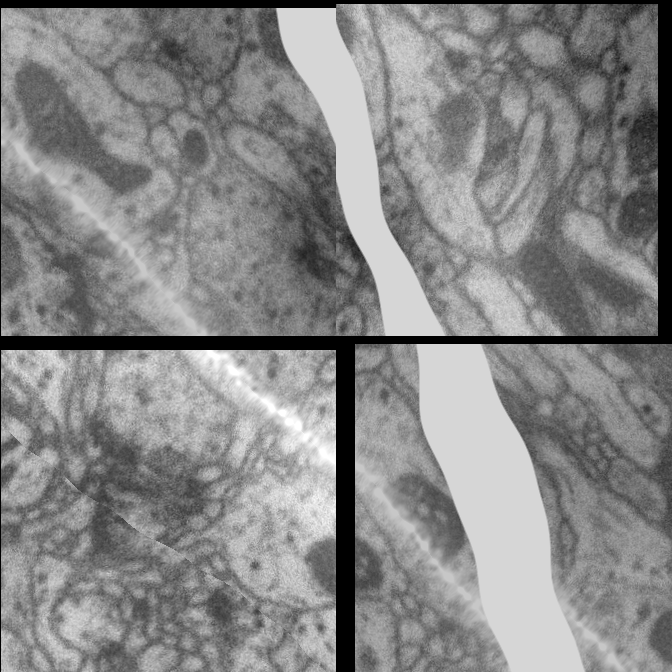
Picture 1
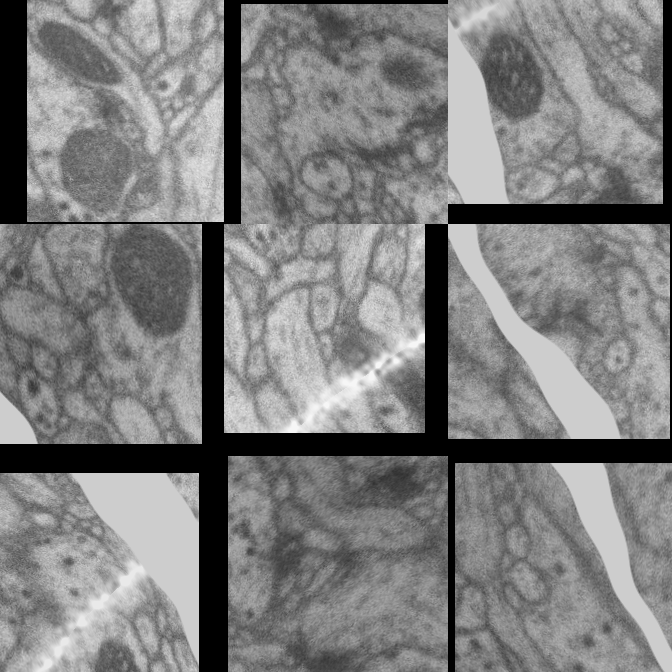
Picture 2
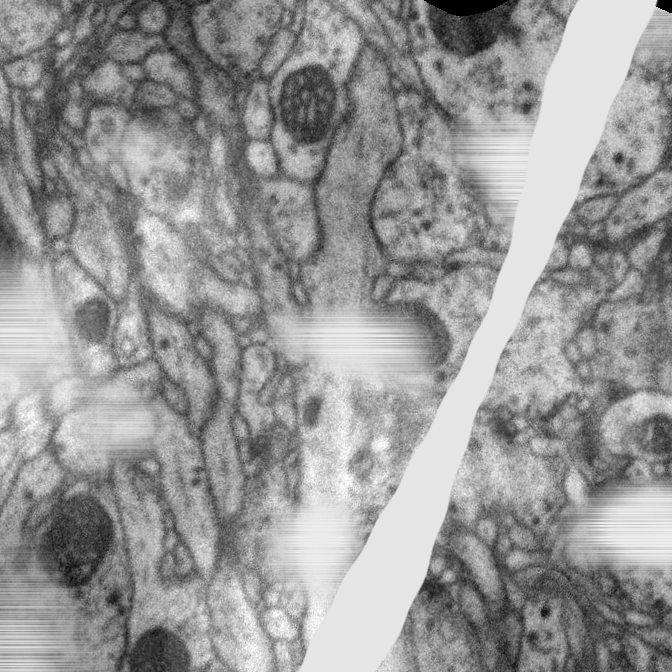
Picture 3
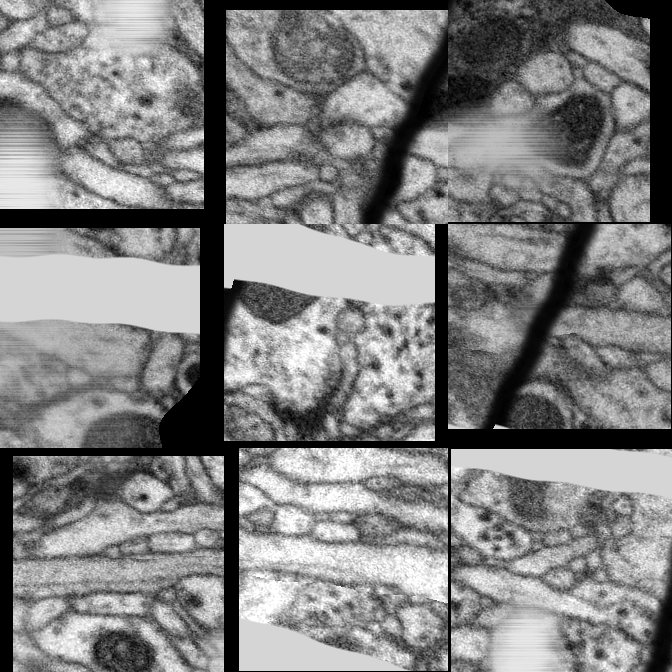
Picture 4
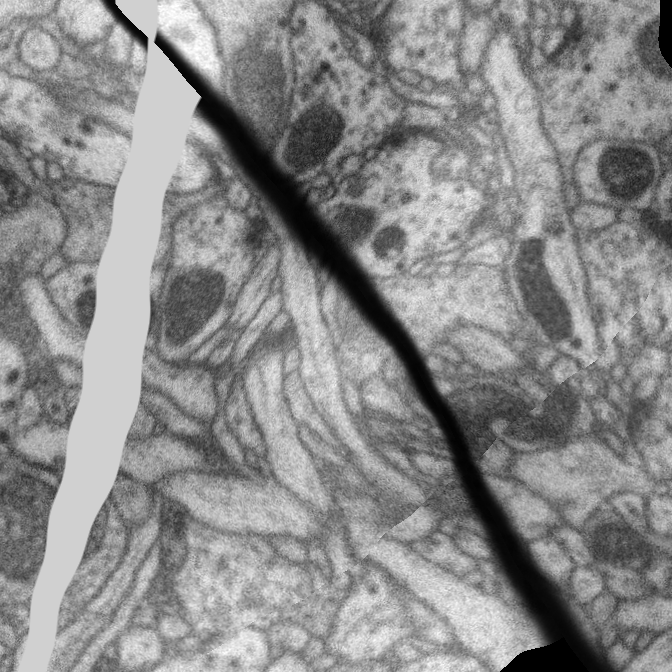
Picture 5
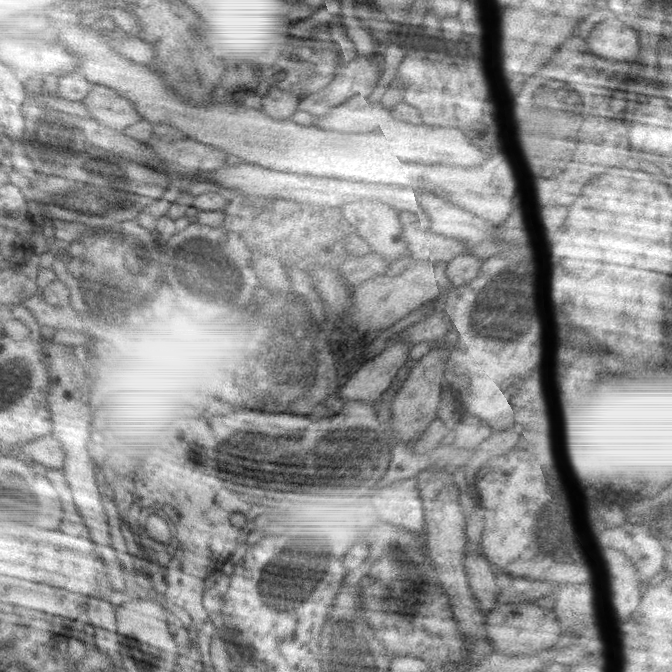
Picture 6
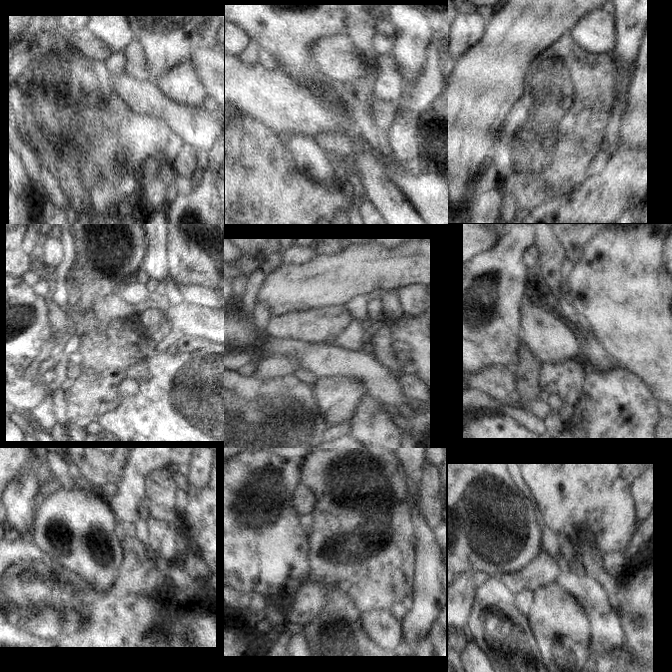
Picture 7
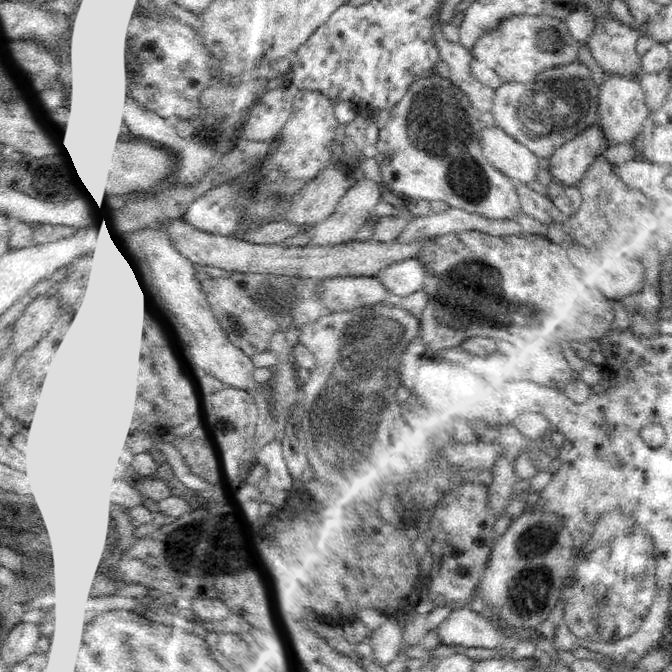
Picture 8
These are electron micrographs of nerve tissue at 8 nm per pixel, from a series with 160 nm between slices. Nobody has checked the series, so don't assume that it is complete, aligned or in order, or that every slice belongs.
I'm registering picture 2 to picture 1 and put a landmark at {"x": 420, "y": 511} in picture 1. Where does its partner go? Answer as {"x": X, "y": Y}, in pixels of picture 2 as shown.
{"x": 513, "y": 72}

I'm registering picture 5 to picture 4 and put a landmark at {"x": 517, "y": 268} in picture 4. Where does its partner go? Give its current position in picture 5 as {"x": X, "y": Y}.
{"x": 282, "y": 335}

